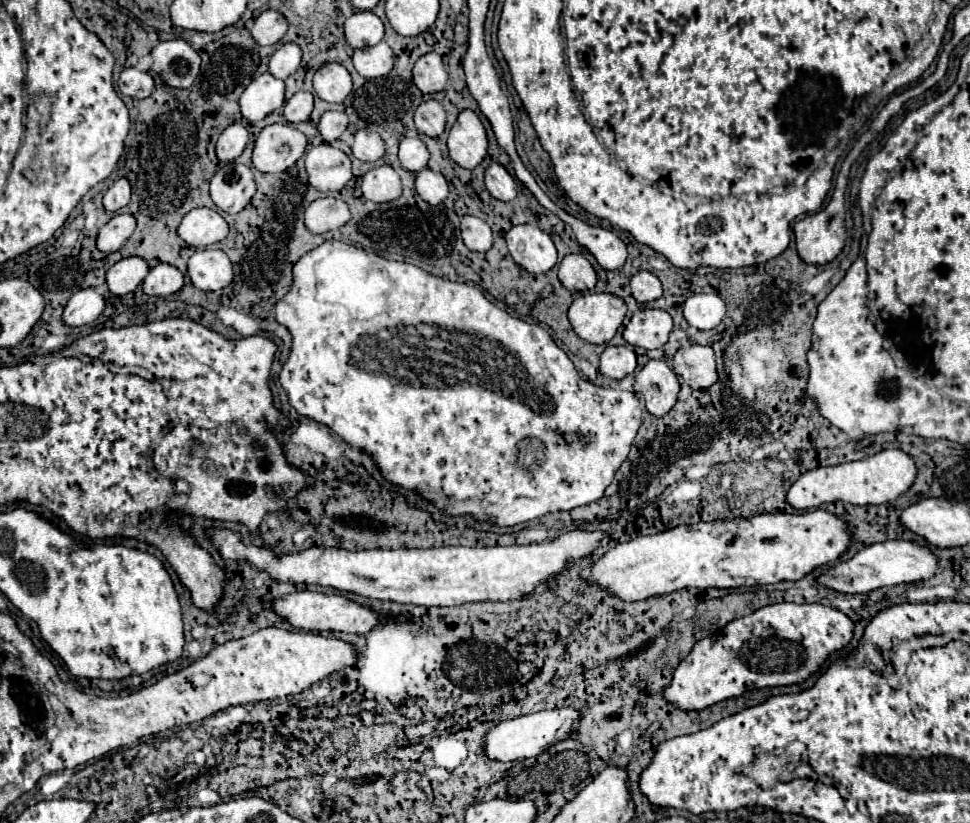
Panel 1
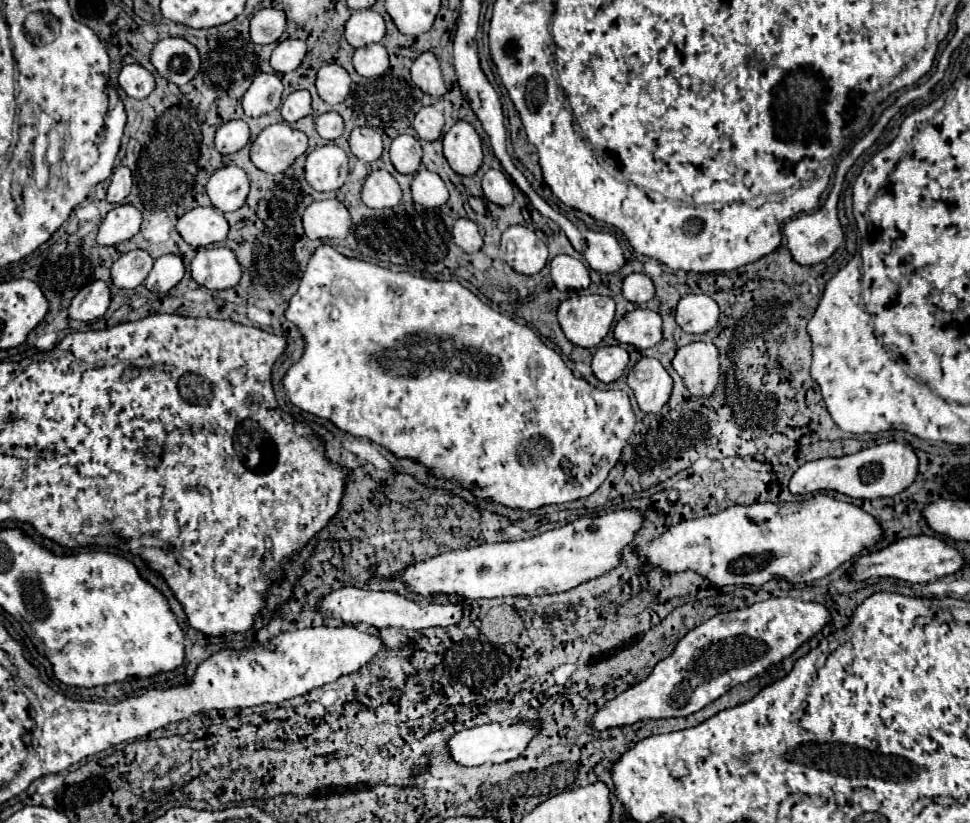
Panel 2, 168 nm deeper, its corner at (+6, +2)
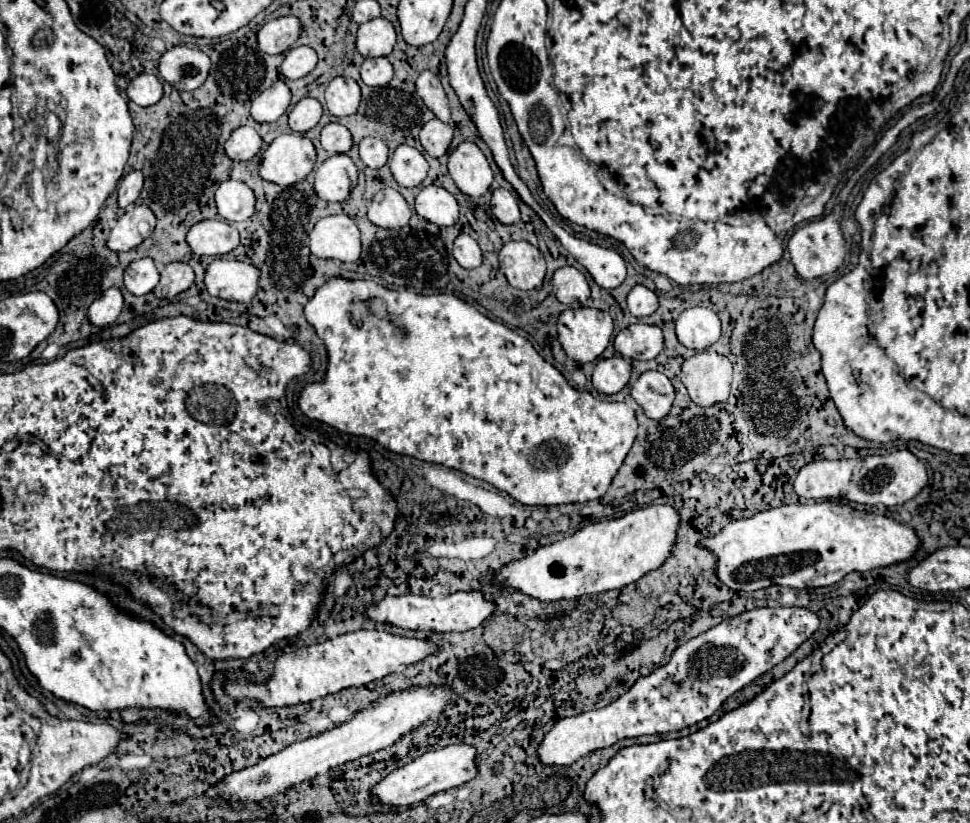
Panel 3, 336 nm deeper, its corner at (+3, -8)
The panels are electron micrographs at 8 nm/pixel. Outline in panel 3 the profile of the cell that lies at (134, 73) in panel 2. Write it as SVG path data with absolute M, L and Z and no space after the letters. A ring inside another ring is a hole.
M141 73L129 83L125 93L133 103L137 103L141 107L149 107L149 105L155 105L161 99L163 87L161 87L161 81L155 75Z

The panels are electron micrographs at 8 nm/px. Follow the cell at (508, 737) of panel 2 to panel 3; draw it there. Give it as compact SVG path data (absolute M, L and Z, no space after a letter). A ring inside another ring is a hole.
M457 743L457 745L447 745L443 749L429 751L429 753L421 755L419 759L407 763L405 767L395 769L379 785L375 785L371 791L383 803L413 805L413 803L427 799L429 795L435 795L439 791L447 791L451 787L459 787L459 785L467 783L467 777L473 779L477 775L477 771L479 771L477 749L473 745L467 745L467 743Z

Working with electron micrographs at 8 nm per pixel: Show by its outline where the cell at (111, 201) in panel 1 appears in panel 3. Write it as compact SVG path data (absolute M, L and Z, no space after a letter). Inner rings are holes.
M131 171L131 173L127 173L127 175L121 179L119 189L117 189L117 193L119 193L117 205L119 205L121 209L127 209L129 205L133 205L133 203L137 201L137 197L139 197L141 187L143 187L143 173L141 173L141 171Z

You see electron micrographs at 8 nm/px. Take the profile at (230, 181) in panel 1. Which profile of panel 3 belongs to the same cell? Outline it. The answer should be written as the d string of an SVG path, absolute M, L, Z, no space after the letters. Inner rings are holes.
M235 179L223 181L215 191L217 211L227 221L245 221L255 211L255 195L243 183Z

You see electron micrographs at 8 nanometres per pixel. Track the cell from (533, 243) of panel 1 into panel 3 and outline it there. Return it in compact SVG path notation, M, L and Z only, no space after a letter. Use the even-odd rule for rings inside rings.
M509 241L499 251L499 267L507 281L523 291L539 287L545 279L545 257L529 241Z

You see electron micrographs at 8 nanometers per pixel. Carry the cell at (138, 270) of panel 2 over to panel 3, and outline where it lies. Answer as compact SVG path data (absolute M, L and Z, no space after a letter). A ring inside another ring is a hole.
M139 259L125 269L125 289L133 295L147 295L159 283L159 271L153 259Z

